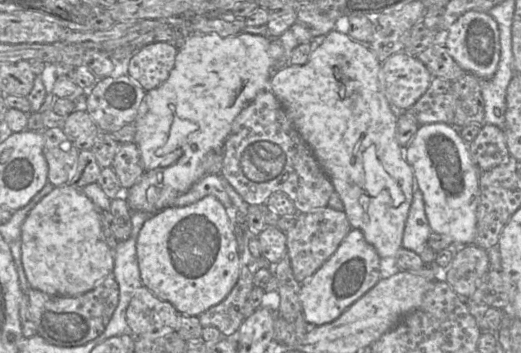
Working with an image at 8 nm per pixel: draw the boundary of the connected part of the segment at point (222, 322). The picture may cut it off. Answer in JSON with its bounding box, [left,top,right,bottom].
[199,266,254,337]

